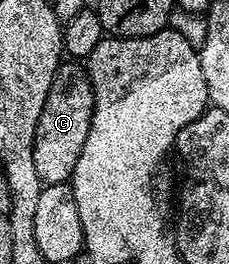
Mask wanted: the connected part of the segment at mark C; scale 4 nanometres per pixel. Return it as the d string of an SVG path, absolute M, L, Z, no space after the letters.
M64 61L53 76L53 84L49 84L49 96L45 96L45 108L41 108L41 116L37 120L33 140L33 164L37 168L37 176L46 185L52 186L70 179L73 168L77 164L77 156L81 156L81 148L85 148L85 136L89 136L89 124L93 120L94 107L95 93L91 82L87 79L86 69L78 61Z

